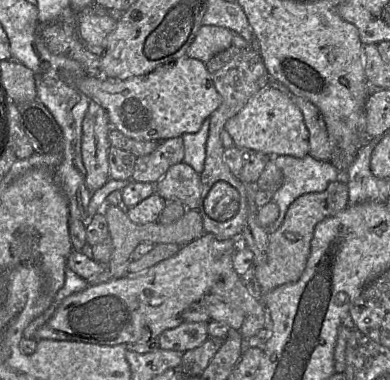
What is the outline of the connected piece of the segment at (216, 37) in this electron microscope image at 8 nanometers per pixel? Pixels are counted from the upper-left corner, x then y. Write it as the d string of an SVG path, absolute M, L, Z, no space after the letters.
M202 25L187 50L186 57L207 63L213 56L232 46L233 31L215 25Z

